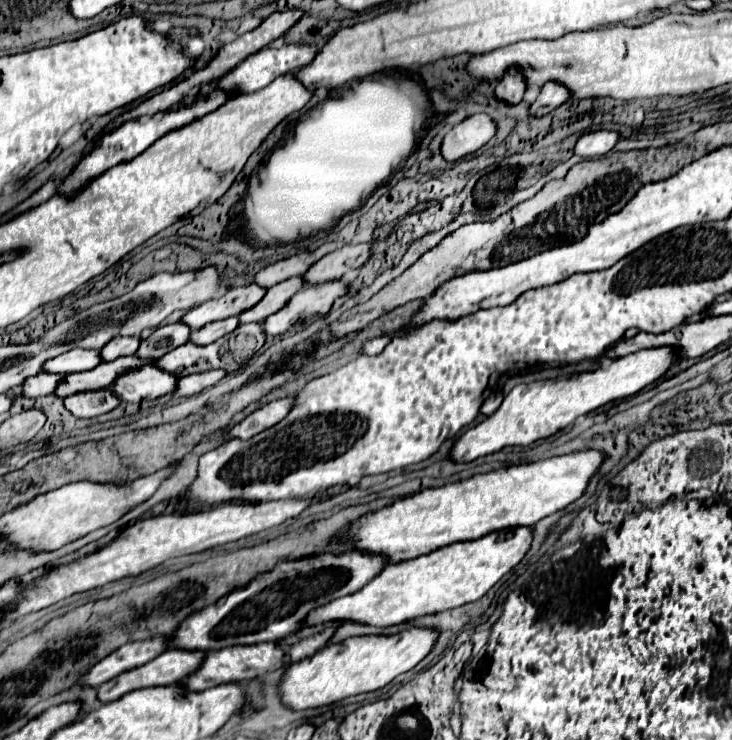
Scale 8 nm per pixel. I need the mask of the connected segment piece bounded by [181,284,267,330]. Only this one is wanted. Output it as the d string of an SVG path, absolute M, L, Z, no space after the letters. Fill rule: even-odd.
M257 284L231 288L225 296L221 296L217 300L209 300L209 302L189 310L181 318L181 322L185 322L191 330L195 330L195 328L203 328L209 322L217 322L217 320L225 320L229 316L237 316L239 312L257 304L265 296L265 292L267 290L259 288Z

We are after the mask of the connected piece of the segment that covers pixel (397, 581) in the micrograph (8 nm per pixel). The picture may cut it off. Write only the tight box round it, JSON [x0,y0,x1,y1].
[305,528,533,626]

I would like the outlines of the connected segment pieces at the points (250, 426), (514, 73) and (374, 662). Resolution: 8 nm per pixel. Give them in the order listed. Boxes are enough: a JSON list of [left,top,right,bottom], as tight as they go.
[[231,398,293,440],[495,68,527,104],[281,626,439,710]]

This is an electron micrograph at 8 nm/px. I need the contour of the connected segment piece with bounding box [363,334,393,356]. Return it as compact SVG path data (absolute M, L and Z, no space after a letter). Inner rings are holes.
M389 334L389 336L375 338L375 340L371 340L371 342L367 342L367 344L363 346L363 352L365 352L365 354L371 354L371 356L375 356L375 354L379 354L379 352L385 348L385 344L387 344L391 338L393 338L391 334Z

